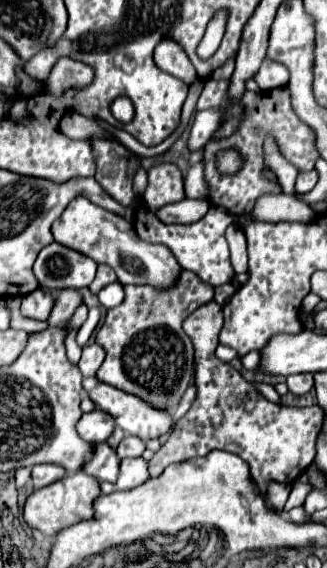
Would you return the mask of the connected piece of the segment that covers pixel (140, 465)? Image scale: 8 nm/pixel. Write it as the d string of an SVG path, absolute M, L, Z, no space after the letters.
M143 457L121 461L121 471L119 471L119 479L117 479L117 489L119 491L139 487L147 479L149 479L149 471L147 471L147 461Z

